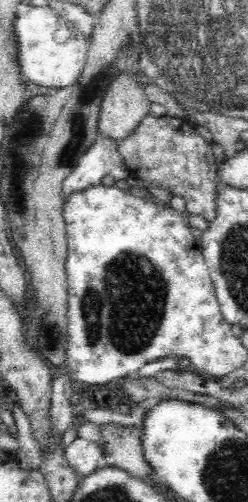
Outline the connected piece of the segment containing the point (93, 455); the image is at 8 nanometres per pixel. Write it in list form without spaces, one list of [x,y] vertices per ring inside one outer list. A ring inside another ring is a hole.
[[[77,436],[65,451],[67,461],[76,469],[77,475],[89,475],[101,466],[101,448],[93,441]]]

